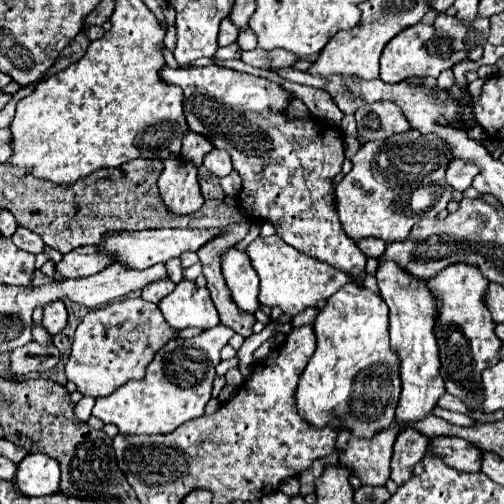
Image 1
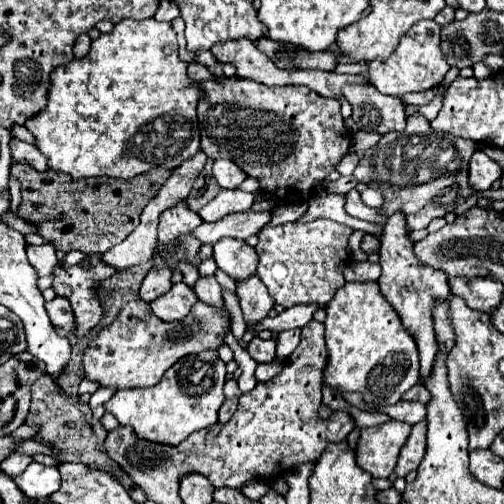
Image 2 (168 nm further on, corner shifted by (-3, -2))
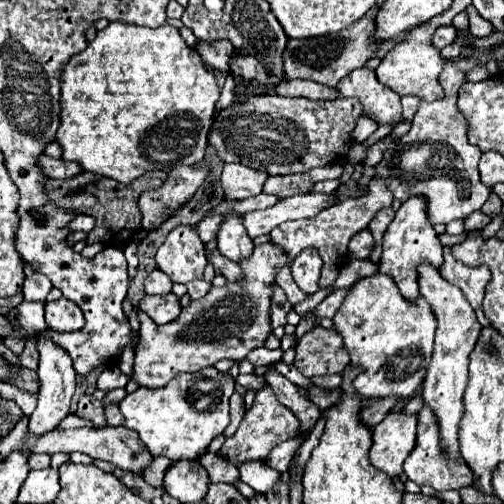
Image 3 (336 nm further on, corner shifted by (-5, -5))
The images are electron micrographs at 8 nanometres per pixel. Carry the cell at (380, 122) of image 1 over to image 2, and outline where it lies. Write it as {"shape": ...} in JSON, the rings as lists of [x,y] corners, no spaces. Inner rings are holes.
{"shape":[[[345,86],[345,98],[353,106],[353,120],[361,130],[387,134],[391,130],[403,132],[407,126],[407,114],[401,98],[385,96],[373,86]]]}

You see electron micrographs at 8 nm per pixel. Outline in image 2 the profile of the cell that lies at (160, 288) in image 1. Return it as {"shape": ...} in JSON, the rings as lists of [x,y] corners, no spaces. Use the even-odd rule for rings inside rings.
{"shape":[[[161,268],[161,270],[149,270],[143,284],[141,284],[141,298],[145,302],[151,302],[159,296],[163,296],[165,292],[171,290],[171,270],[169,268]]]}

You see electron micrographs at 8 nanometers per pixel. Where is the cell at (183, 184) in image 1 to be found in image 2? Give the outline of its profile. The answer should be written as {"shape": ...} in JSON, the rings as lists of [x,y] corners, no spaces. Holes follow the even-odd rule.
{"shape":[[[181,200],[177,206],[167,208],[167,212],[159,216],[159,220],[161,220],[157,228],[159,244],[165,244],[169,248],[169,252],[165,252],[163,258],[167,262],[189,260],[193,264],[199,264],[197,250],[201,242],[191,236],[191,230],[203,224],[203,220],[197,212],[193,212],[187,206],[187,200]]]}

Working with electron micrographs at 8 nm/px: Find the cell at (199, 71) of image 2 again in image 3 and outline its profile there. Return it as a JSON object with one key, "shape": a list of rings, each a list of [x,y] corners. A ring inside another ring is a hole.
{"shape":[[[285,81],[275,89],[277,95],[285,97],[309,97],[309,99],[335,99],[339,93],[333,87],[325,87],[313,81]]]}

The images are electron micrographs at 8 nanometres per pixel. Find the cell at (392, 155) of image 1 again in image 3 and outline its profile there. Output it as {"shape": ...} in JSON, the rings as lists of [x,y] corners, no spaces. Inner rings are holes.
{"shape":[[[457,41],[441,49],[445,67],[439,75],[439,83],[445,91],[445,97],[433,103],[419,103],[411,129],[404,136],[404,141],[401,141],[401,149],[397,153],[385,153],[383,161],[375,167],[375,177],[383,177],[383,181],[389,183],[389,189],[399,201],[423,193],[429,203],[429,221],[433,225],[449,223],[453,219],[465,219],[469,213],[481,209],[491,195],[491,187],[485,187],[481,183],[477,171],[481,149],[467,141],[467,121],[457,109],[457,91],[467,81],[465,71],[457,71],[457,67],[453,67],[457,51],[461,51],[461,47],[457,47]],[[413,149],[419,149],[425,155],[423,165],[413,165],[411,169],[411,165],[405,165],[405,161],[401,163],[401,155],[405,157]]]}

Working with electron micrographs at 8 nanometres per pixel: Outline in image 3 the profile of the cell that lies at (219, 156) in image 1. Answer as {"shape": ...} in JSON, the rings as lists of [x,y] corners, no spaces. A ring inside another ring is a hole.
{"shape":[[[227,163],[223,167],[221,185],[227,199],[247,199],[263,191],[263,183],[269,175],[241,163]]]}

